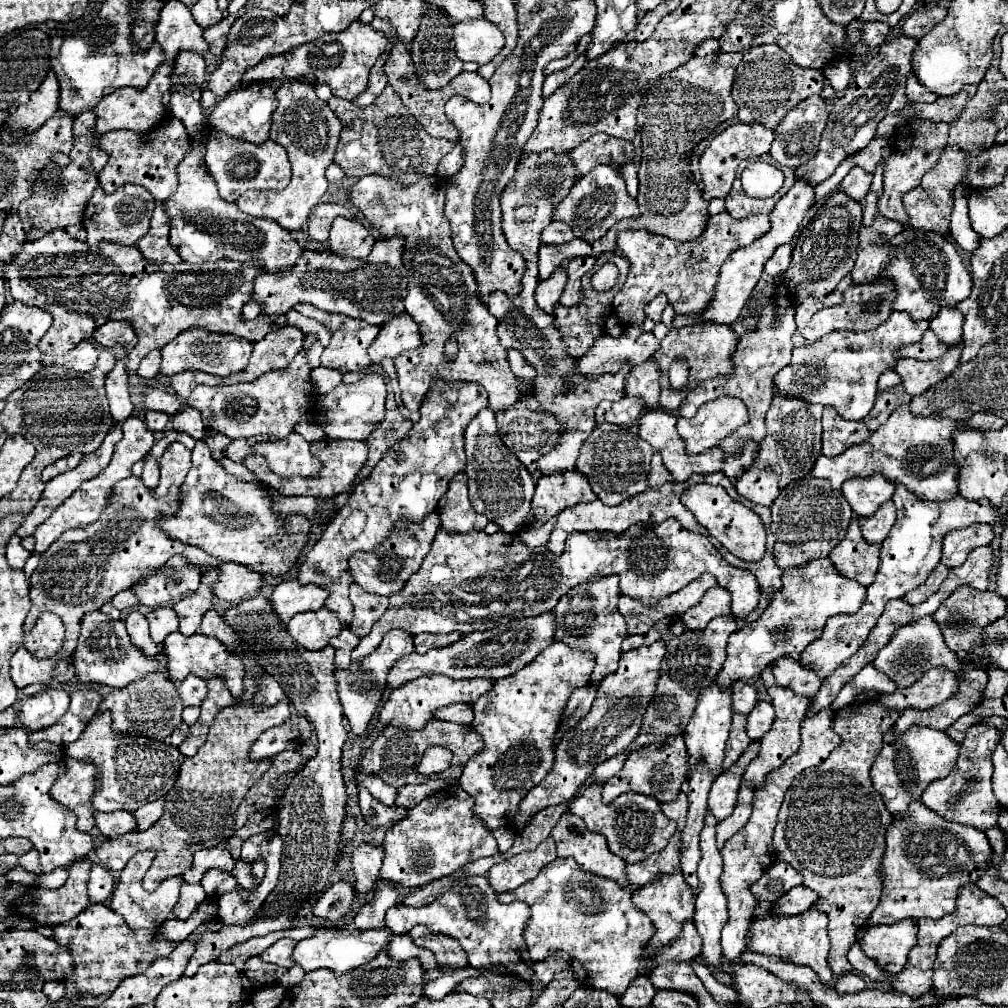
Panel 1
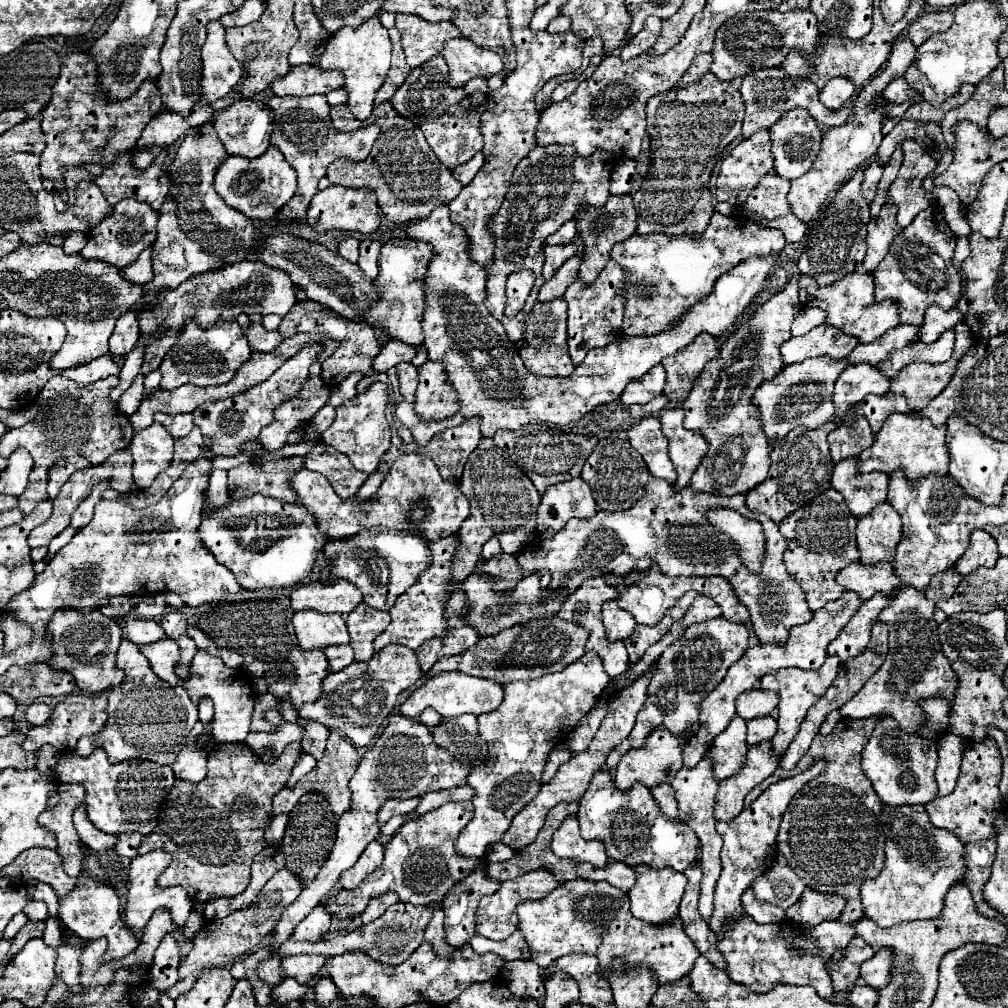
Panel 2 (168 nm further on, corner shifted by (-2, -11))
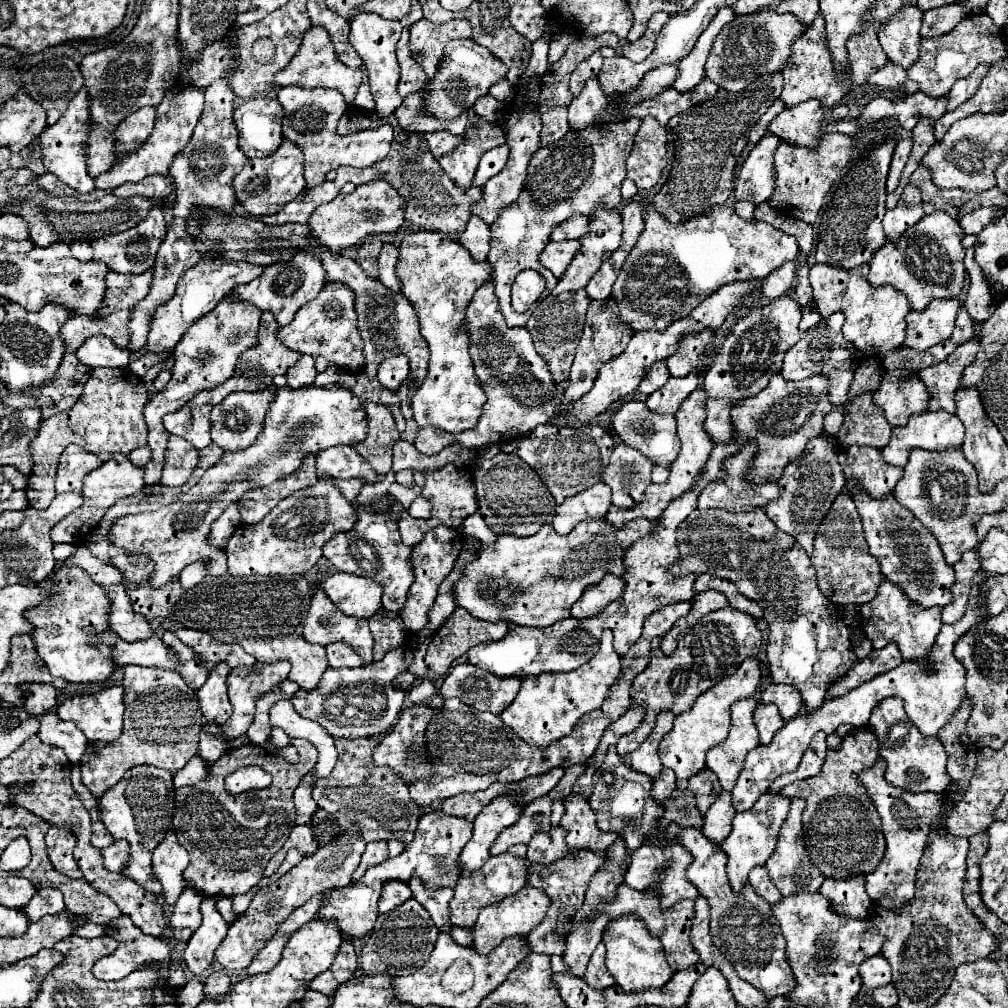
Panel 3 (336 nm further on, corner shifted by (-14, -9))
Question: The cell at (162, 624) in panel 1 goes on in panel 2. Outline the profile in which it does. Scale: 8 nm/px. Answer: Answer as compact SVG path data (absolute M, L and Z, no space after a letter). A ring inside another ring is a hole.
M121 617L115 621L123 627L123 637L137 645L149 645L167 639L167 635L163 635L163 627L159 621L135 619L135 617Z

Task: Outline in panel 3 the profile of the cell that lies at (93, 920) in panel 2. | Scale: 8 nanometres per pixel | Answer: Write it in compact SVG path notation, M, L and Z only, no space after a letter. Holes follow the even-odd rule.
M121 915L117 921L111 921L107 927L105 927L105 933L111 935L113 939L117 939L119 947L115 953L99 959L95 965L93 965L93 975L101 981L118 981L133 973L135 969L143 969L147 963L157 963L157 969L159 969L159 981L155 985L155 995L153 995L153 1005L165 1005L165 1003L175 1003L175 993L171 991L167 979L169 979L169 965L171 965L171 949L167 945L167 941L161 941L161 939L155 939L151 935L145 935L141 933L141 929L137 925L133 925L133 921L127 917L127 915Z

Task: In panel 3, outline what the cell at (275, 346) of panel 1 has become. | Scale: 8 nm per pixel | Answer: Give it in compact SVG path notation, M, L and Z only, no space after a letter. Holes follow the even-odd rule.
M263 313L261 325L259 325L259 339L257 339L257 345L251 347L251 349L247 349L247 351L239 357L233 377L227 379L227 383L223 383L223 385L219 385L219 387L215 387L215 389L197 393L185 407L217 405L217 403L223 401L229 393L235 393L235 391L263 391L263 389L267 389L267 387L273 383L273 377L275 377L275 375L285 373L285 371L287 371L291 365L295 365L297 359L301 357L301 353L291 351L289 347L285 347L285 345L275 337L275 331L279 331L279 325L277 325L273 313Z

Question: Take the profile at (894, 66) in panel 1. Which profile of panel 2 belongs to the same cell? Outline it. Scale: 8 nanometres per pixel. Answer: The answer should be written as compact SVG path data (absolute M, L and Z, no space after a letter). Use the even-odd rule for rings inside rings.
M897 37L895 43L893 43L893 49L891 49L891 55L885 63L885 69L873 77L863 89L861 93L855 97L853 101L853 107L855 107L855 119L851 119L851 123L845 123L845 127L831 127L825 135L823 135L823 143L821 143L821 151L819 151L819 157L815 159L811 171L807 171L803 177L791 181L791 191L787 195L789 203L791 203L791 213L795 217L799 217L801 221L811 221L811 217L821 209L821 205L825 203L825 199L839 191L839 187L843 183L847 183L847 179L851 179L859 167L865 165L867 159L871 159L879 145L881 145L881 139L883 139L883 121L887 119L887 115L883 115L883 111L875 111L875 107L871 107L871 99L875 99L875 95L883 95L883 89L905 75L907 67L915 61L915 55L917 55L917 49L915 45L911 43L909 37Z

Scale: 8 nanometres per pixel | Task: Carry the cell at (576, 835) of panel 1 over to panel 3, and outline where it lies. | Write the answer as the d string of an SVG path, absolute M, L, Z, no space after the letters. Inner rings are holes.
M571 795L565 799L565 815L561 827L567 829L567 845L575 849L589 849L593 853L605 853L605 849L617 839L617 833L603 833L595 823L595 813L585 797Z

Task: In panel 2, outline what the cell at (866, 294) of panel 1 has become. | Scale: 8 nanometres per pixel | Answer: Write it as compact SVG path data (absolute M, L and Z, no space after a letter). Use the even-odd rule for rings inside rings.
M819 325L811 329L803 337L793 337L787 343L781 345L781 355L785 365L803 361L807 357L819 357L819 355L829 355L829 357L847 357L859 339L853 339L851 335L839 331L837 327L831 325Z

